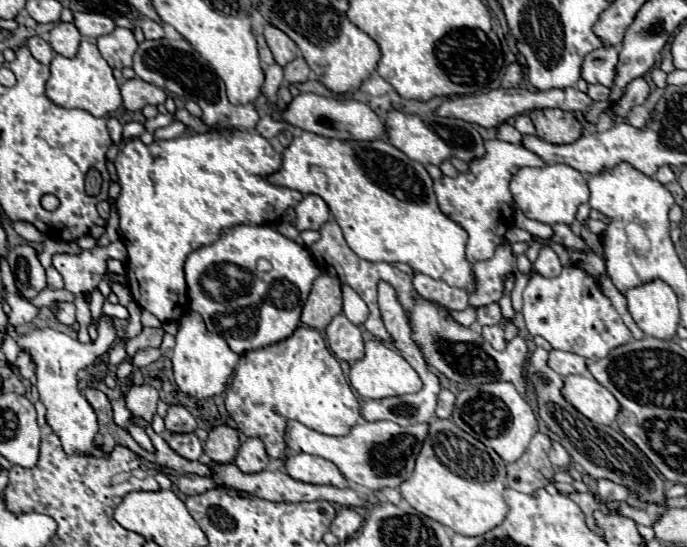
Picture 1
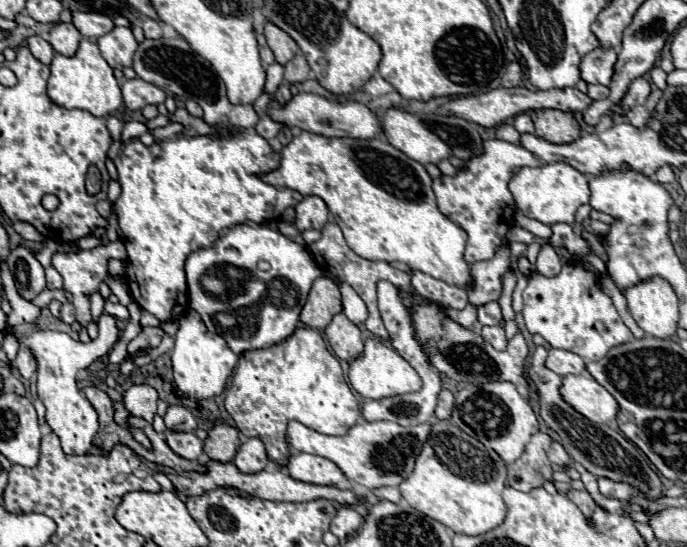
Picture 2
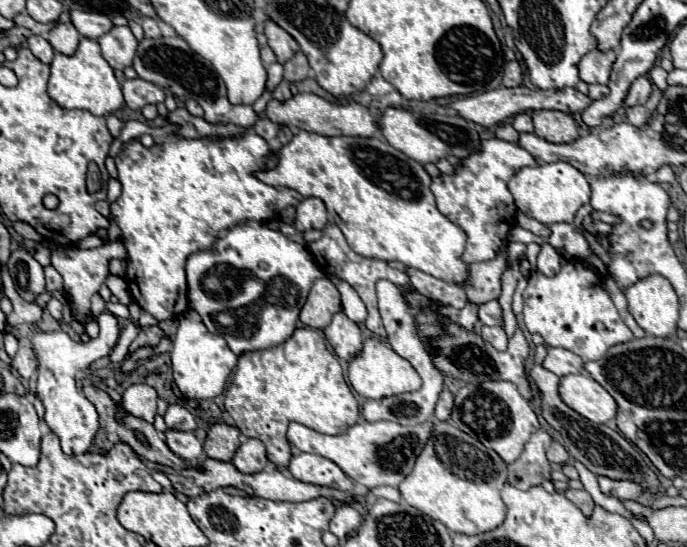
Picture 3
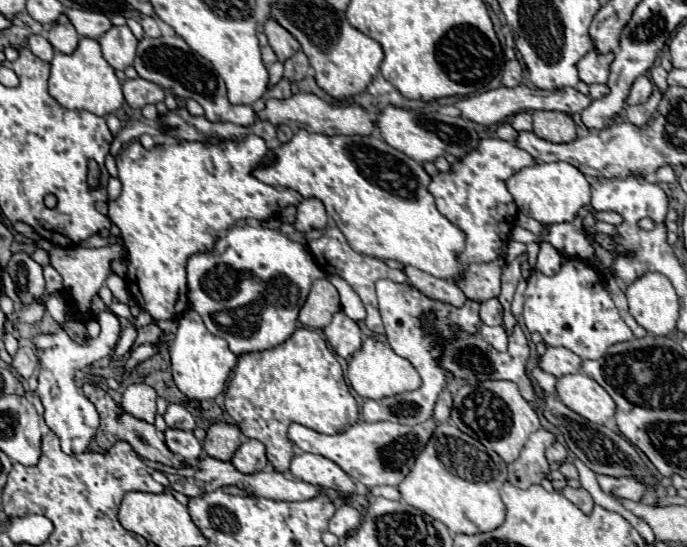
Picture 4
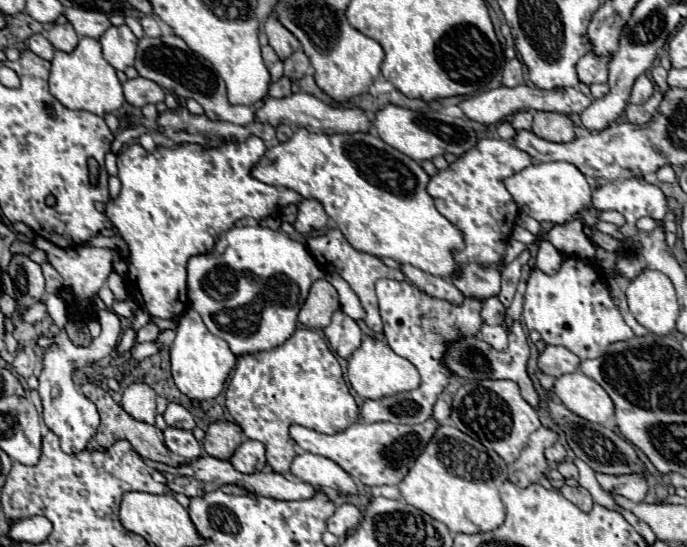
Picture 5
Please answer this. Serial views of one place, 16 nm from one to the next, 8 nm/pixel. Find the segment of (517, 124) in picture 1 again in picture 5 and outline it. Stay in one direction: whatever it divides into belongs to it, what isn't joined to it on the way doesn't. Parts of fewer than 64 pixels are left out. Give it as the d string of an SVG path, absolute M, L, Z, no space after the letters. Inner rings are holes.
M516 112L516 114L512 116L512 126L514 126L516 130L520 130L520 128L530 130L530 126L532 126L532 112Z

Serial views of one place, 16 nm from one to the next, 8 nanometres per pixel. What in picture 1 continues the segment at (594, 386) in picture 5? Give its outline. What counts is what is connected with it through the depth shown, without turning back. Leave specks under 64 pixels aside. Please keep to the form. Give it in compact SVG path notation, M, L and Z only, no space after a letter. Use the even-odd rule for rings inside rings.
M566 376L562 396L570 402L580 414L598 424L610 424L616 420L620 404L616 398L600 386L592 376Z

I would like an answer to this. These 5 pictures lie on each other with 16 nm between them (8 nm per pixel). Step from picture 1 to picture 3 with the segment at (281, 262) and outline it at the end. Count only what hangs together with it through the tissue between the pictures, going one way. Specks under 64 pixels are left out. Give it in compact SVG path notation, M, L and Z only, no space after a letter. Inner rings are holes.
M234 226L224 232L212 250L196 252L186 262L188 276L188 300L190 306L202 316L206 328L224 338L234 354L246 354L254 350L266 350L276 344L282 344L296 330L300 308L310 292L310 286L316 278L322 278L324 272L316 266L312 254L306 246L292 242L280 230L266 226Z

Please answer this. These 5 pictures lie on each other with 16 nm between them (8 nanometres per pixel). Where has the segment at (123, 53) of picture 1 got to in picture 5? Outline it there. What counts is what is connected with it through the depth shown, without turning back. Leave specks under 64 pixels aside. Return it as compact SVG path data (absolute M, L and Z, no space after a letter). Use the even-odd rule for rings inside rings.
M122 24L122 26L110 26L100 36L100 44L102 44L104 58L116 70L126 70L128 66L134 66L138 38L132 34L132 30L126 24Z

